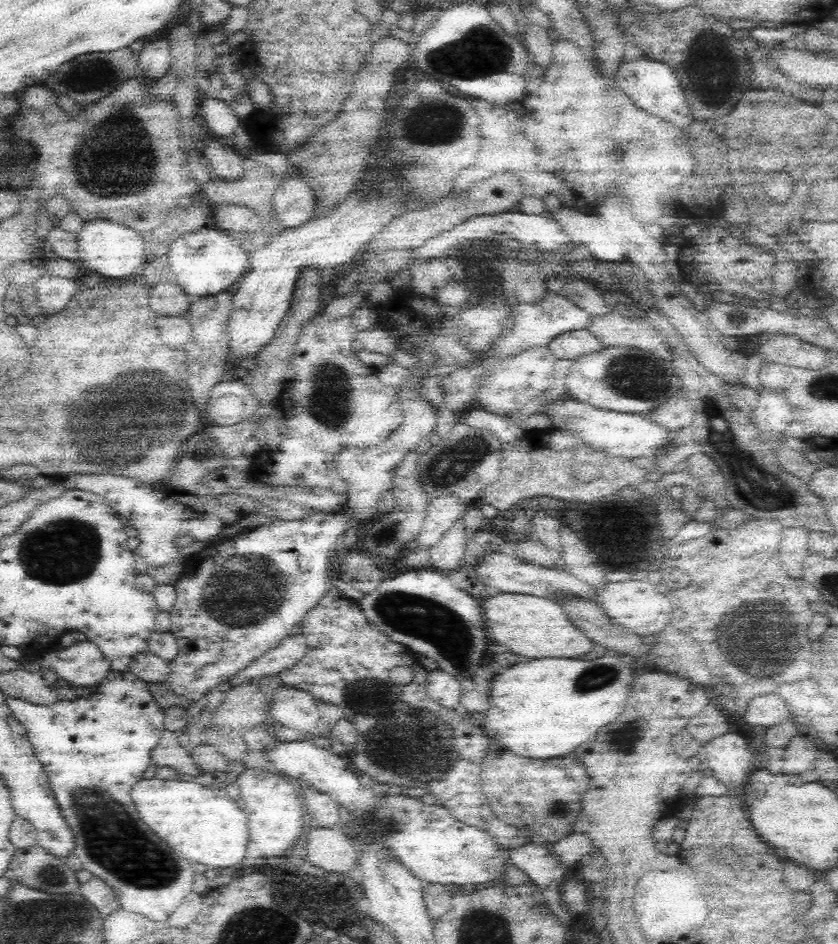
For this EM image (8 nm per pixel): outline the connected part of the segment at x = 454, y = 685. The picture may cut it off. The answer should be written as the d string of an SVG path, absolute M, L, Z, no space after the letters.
M442 671L429 672L427 695L445 709L453 709L461 704L460 683L454 675Z

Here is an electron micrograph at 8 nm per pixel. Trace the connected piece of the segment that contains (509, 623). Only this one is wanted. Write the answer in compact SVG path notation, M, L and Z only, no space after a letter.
M498 594L480 603L486 631L496 644L506 646L510 652L526 658L578 658L588 654L592 641L576 628L564 610L548 600L528 594Z

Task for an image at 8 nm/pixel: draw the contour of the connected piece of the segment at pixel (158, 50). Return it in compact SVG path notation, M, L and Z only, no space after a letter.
M158 38L144 44L140 54L140 69L148 80L164 78L171 68L170 46L167 38Z

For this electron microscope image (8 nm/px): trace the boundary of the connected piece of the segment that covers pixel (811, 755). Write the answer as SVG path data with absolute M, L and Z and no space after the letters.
M796 736L786 748L784 748L784 772L786 774L800 774L806 770L812 770L816 754L818 754L818 746L804 738L804 736Z

